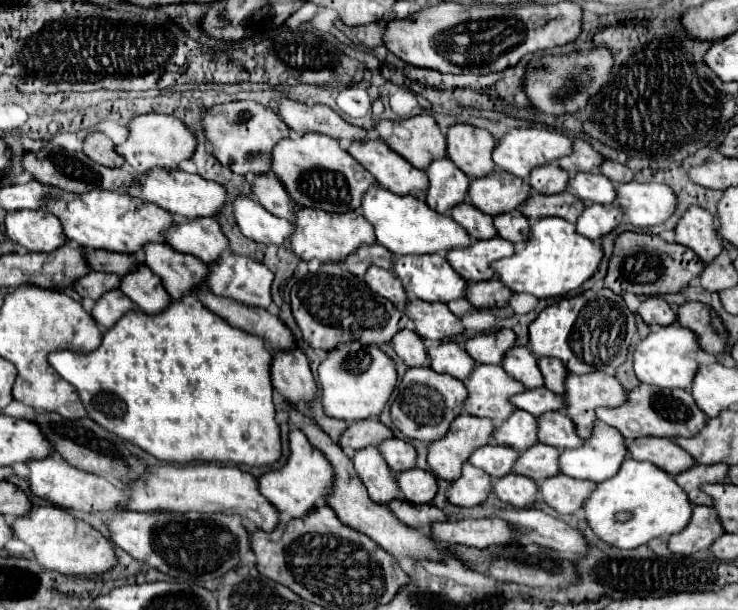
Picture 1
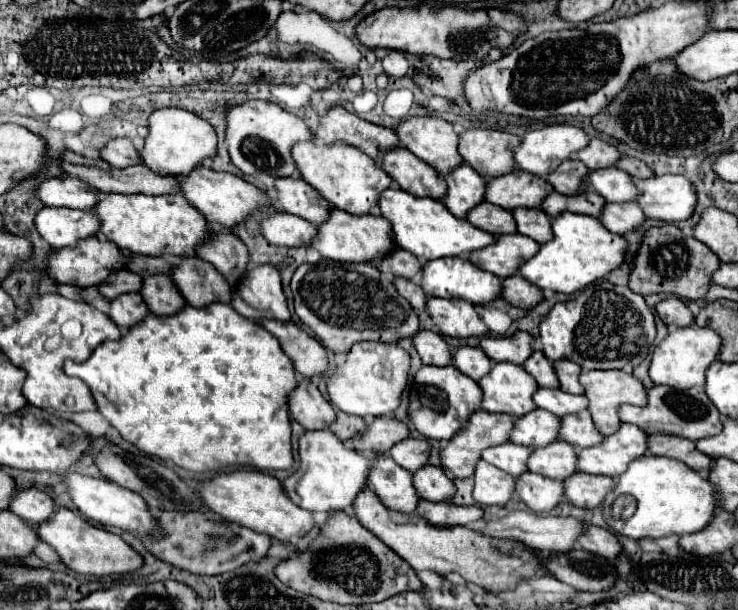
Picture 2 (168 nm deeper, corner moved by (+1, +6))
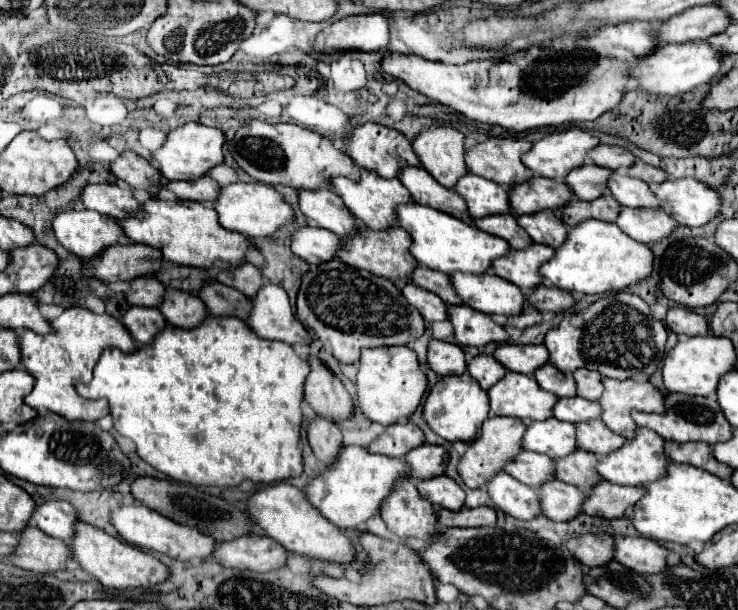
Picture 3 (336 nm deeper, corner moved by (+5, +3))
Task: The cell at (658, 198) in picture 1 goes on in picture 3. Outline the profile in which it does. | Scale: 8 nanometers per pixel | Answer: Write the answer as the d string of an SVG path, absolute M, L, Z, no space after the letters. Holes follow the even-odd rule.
M681 178L681 180L667 180L659 186L653 186L661 200L661 208L673 216L683 226L705 226L711 222L719 210L721 210L721 194L707 186L705 182L699 182L695 178Z

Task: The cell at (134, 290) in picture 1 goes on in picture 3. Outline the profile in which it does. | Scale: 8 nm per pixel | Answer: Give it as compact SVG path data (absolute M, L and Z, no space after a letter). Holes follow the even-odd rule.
M167 290L159 310L169 324L179 328L195 328L209 314L205 302L197 294L189 294L181 290Z

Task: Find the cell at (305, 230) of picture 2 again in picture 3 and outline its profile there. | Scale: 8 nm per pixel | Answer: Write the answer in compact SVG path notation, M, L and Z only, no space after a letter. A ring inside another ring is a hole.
M305 226L295 232L291 250L309 264L323 264L341 250L341 236L317 226Z

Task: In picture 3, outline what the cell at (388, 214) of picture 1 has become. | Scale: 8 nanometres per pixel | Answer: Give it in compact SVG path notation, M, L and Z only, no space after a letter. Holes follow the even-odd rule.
M403 204L397 208L397 222L413 236L411 254L417 258L417 262L425 268L439 270L443 274L453 272L469 272L469 274L483 274L491 266L491 262L499 256L505 256L511 252L509 242L487 234L479 228L473 228L441 210L421 206L421 204Z

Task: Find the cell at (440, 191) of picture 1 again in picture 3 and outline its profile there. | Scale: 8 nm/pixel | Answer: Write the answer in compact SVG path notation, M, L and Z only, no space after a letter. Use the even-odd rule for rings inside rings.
M465 174L457 186L455 192L459 192L469 206L469 214L473 218L493 216L493 214L515 214L509 204L509 190L497 182L491 182L487 178Z

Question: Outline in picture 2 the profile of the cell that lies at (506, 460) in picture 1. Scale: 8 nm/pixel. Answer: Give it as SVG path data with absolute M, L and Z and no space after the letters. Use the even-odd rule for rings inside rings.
M501 443L495 447L489 447L481 453L481 459L499 467L501 471L517 477L527 471L527 457L533 449L525 445L513 445L513 443Z

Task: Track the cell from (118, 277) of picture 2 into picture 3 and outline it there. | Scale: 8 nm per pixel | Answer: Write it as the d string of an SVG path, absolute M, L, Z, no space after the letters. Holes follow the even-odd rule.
M137 278L131 282L131 290L127 294L127 302L131 306L153 306L157 308L163 302L165 296L165 286L155 278Z

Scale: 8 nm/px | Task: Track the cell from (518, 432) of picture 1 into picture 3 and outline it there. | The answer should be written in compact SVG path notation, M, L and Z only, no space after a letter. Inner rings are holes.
M549 418L543 422L529 422L523 436L523 448L547 454L549 458L563 458L577 450L575 426Z

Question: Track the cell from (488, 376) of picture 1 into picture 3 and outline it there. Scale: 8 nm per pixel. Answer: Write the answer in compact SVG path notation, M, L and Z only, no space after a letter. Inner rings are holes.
M507 372L505 378L489 390L491 414L515 416L521 420L553 418L557 396L545 392L533 376Z

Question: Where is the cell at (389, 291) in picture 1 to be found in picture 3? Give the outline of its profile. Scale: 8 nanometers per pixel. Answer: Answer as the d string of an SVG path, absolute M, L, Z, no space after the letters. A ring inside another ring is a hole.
M405 284L403 296L409 300L409 304L413 304L421 312L421 316L427 322L447 320L447 304L443 304L443 300L437 294L419 288L415 284Z

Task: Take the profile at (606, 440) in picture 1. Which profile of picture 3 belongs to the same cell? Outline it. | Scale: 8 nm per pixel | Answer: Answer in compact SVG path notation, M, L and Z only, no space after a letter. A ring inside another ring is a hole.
M637 428L637 436L633 440L627 440L621 450L611 452L611 456L603 456L599 460L597 472L613 484L641 486L641 484L649 484L649 482L655 482L661 476L665 476L669 464L671 464L671 460L665 454L665 440L649 428Z

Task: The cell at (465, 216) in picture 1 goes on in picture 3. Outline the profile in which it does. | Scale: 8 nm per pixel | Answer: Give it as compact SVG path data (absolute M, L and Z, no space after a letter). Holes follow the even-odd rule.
M513 214L485 216L485 218L479 218L475 226L493 236L503 236L511 244L513 250L525 250L527 246L533 244L533 240L529 240L529 234L517 224Z

